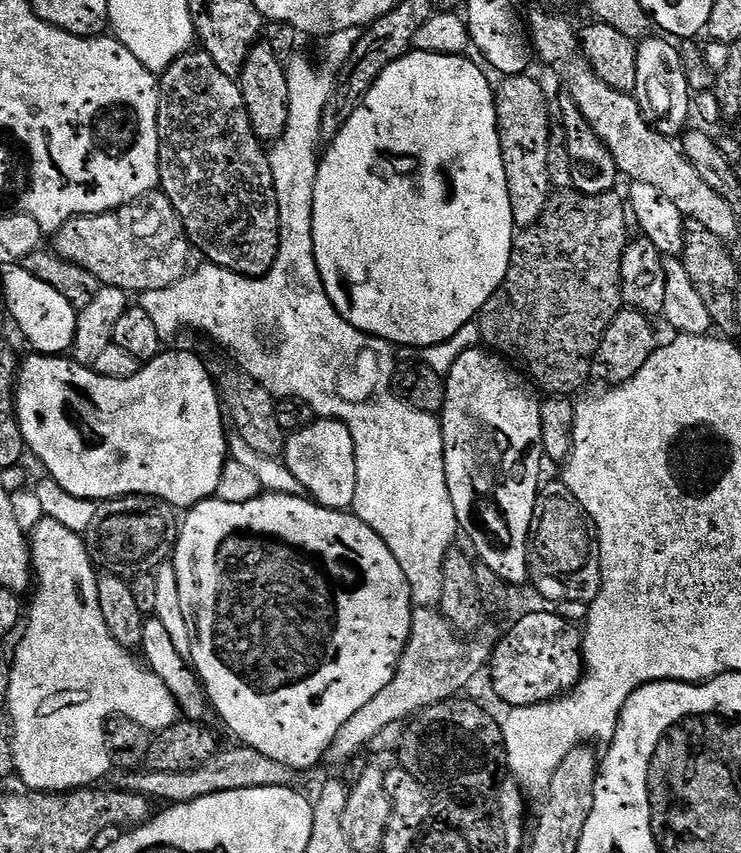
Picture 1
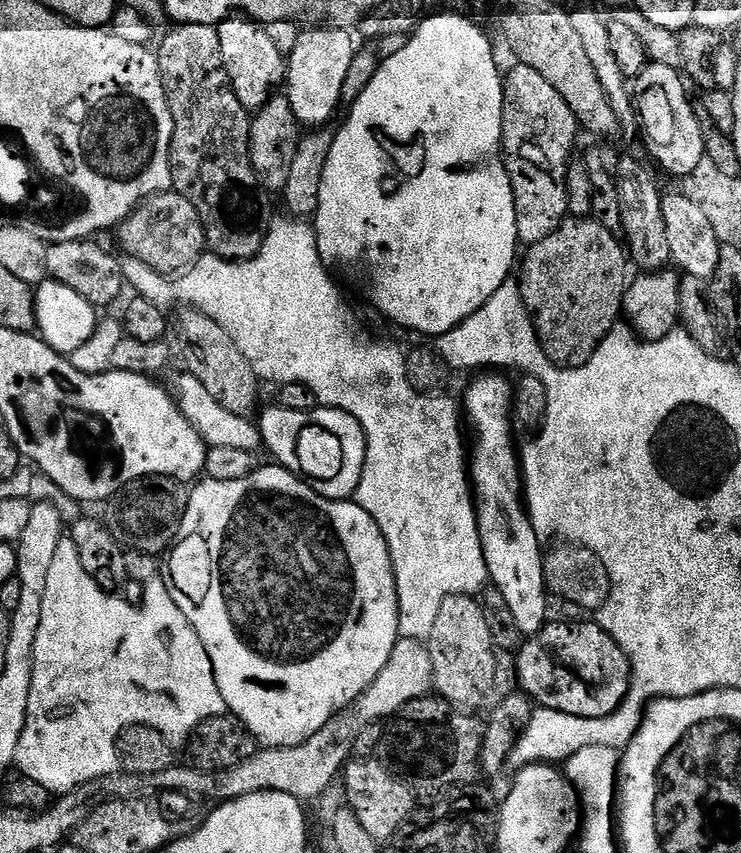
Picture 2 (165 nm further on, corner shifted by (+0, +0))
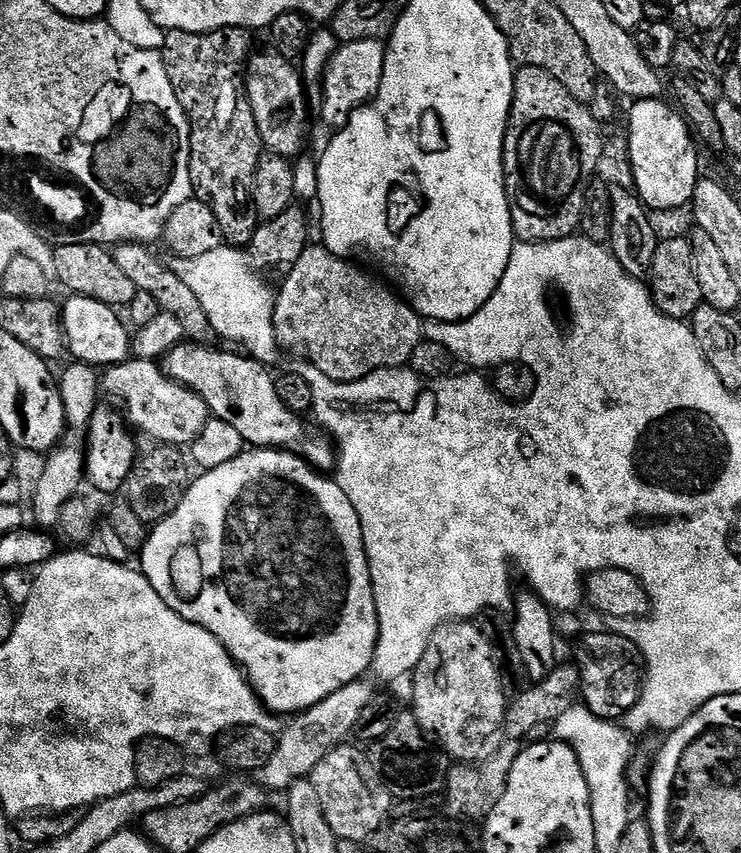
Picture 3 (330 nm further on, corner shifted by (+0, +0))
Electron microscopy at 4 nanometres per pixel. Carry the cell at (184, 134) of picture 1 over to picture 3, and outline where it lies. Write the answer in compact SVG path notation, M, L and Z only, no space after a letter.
M246 28L168 32L162 49L170 86L174 86L174 94L188 115L193 197L214 210L225 241L232 246L251 245L258 227L256 208L252 205L252 179L262 145L244 95L244 69L254 51L252 36Z

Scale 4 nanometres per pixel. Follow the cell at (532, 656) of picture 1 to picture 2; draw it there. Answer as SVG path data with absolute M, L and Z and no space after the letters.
M589 622L545 623L534 635L527 637L515 653L516 683L533 705L562 716L579 720L597 720L614 714L622 706L632 685L632 667L628 655L618 646L615 635Z

